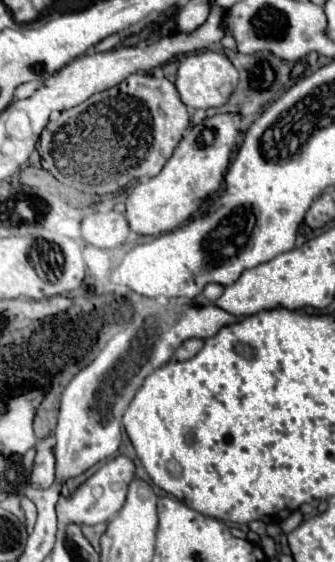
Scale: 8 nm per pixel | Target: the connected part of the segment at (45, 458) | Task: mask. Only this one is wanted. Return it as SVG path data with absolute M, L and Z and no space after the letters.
M48 434L36 444L36 458L30 468L28 482L32 488L50 488L56 474L56 456L54 456L54 436Z

